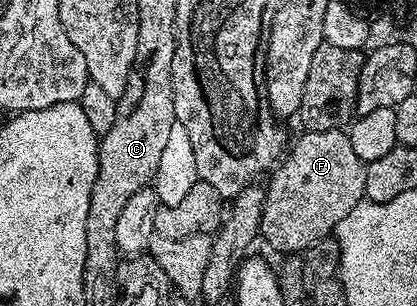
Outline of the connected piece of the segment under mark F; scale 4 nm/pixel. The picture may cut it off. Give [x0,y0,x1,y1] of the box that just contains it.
[259,128,366,254]

